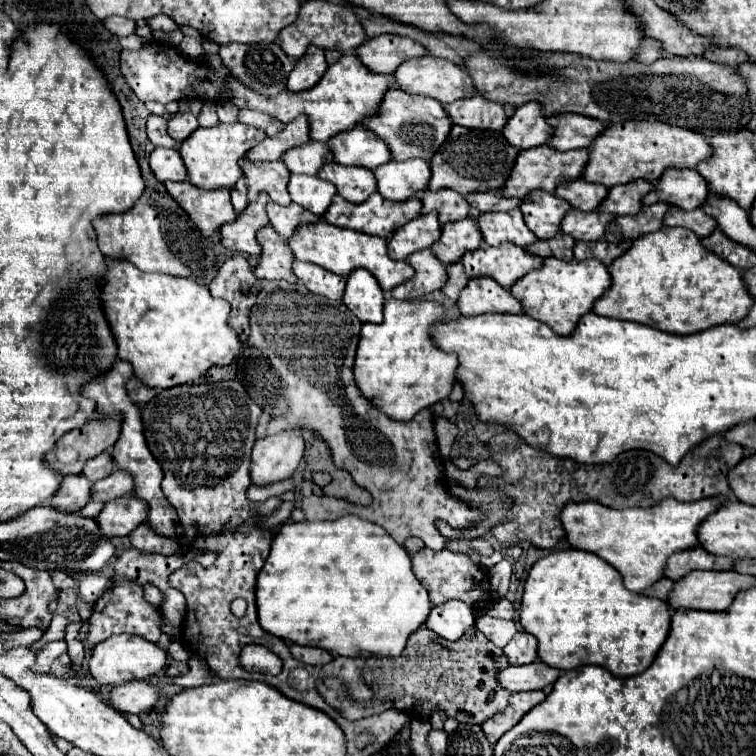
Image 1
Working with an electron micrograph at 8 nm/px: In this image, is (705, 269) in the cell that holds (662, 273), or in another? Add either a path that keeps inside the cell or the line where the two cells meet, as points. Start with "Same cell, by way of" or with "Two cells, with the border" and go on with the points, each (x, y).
Same cell, by way of (684, 261), (694, 270)

